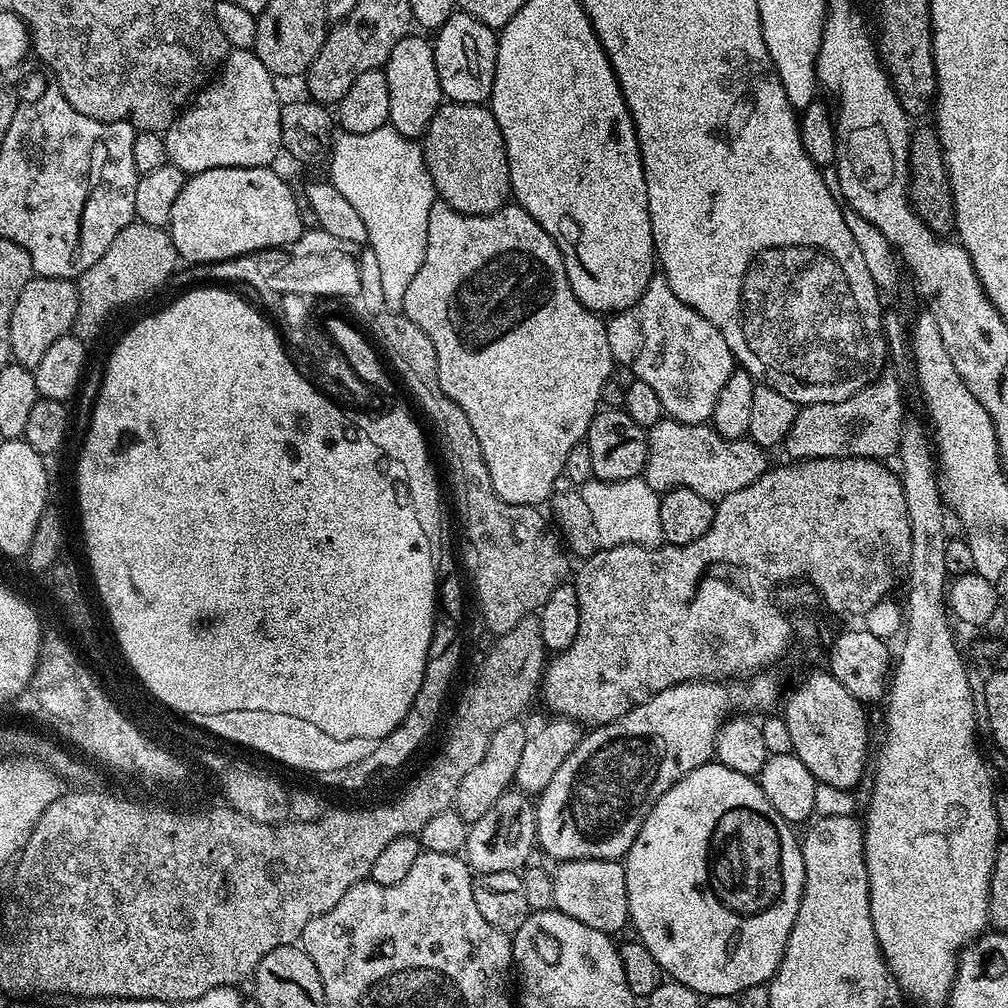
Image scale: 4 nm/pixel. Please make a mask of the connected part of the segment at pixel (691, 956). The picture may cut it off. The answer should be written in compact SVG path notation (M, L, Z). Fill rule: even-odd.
M709 762L690 770L690 774L682 777L677 784L670 786L662 798L644 815L642 826L630 846L630 850L622 858L626 874L626 898L628 899L628 918L631 927L636 927L635 935L658 958L658 966L671 979L680 984L690 986L690 990L700 993L701 997L732 996L739 997L750 986L767 985L772 975L782 962L782 954L786 950L786 938L790 938L790 930L794 926L794 918L798 914L798 906L802 902L804 889L804 863L800 840L795 836L793 825L787 824L770 806L770 798L762 794L759 783L746 774L738 774L738 770L730 770L719 762Z

